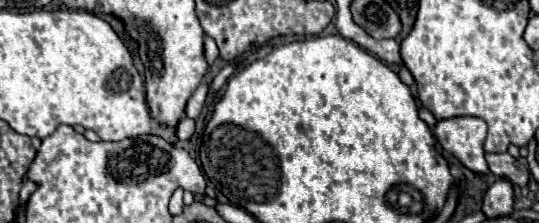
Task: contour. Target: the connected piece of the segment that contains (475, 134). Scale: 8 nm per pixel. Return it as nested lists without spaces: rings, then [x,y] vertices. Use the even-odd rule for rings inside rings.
[[[456,116],[436,122],[432,128],[440,146],[456,156],[466,168],[472,172],[486,174],[488,166],[484,160],[484,136],[486,136],[486,122],[474,116]]]

